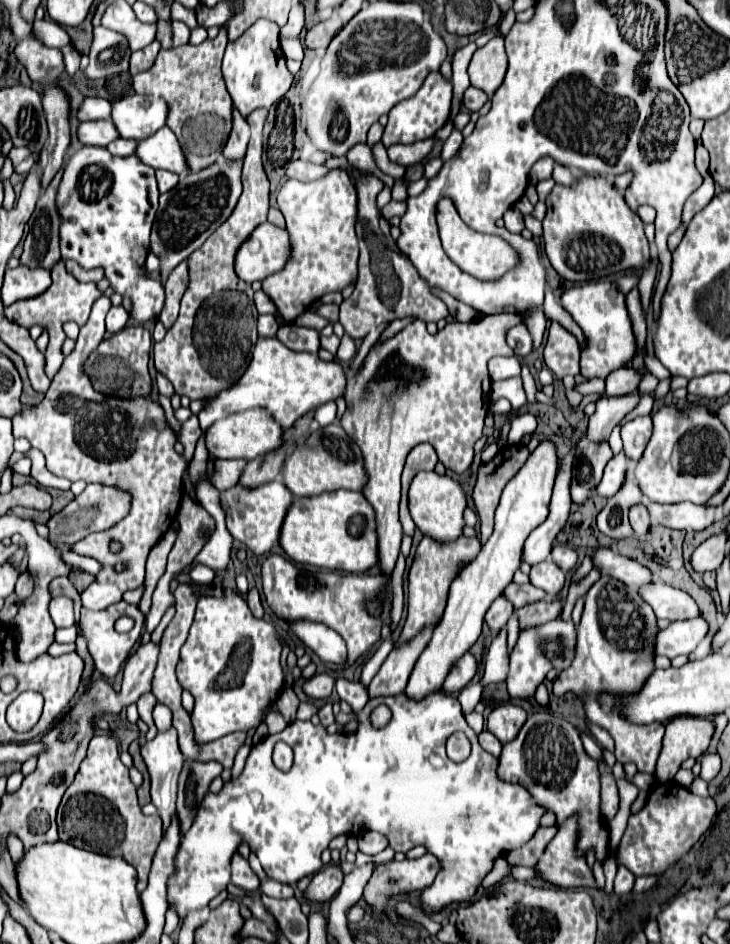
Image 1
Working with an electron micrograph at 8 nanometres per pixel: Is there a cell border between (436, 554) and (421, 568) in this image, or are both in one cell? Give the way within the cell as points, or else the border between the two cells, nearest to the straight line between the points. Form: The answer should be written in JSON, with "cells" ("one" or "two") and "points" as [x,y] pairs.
{"cells":"one","points":[[421,565]]}

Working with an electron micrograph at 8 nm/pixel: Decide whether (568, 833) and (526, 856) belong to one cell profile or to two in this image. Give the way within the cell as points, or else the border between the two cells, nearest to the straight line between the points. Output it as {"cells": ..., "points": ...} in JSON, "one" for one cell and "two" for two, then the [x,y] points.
{"cells":"two","points":[[535,867],[544,855],[548,844],[558,833],[559,827]]}

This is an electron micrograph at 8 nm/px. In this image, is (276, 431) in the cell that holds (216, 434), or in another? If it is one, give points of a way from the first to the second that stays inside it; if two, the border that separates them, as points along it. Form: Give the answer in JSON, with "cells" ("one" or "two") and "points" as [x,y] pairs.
{"cells":"one","points":[[252,444]]}

